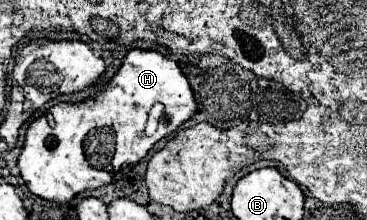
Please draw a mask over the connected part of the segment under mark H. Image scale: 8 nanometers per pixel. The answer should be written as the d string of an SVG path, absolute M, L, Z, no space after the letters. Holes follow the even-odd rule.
M132 48L122 58L122 64L116 70L116 74L104 84L104 90L100 90L92 98L86 98L84 102L58 102L46 114L32 120L32 124L26 130L24 146L18 158L20 176L32 194L52 202L70 202L78 192L98 188L112 180L122 178L124 164L130 166L140 162L160 138L172 134L194 112L196 112L194 94L178 64L156 50ZM154 104L162 104L164 110L158 118L158 128L146 130L148 116Z

